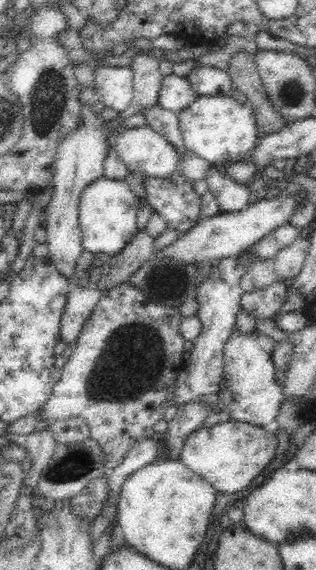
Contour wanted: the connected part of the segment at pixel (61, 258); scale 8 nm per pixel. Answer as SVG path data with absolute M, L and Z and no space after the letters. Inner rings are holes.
M103 106L88 108L81 107L82 122L79 129L70 133L58 146L57 154L54 159L54 174L50 182L54 188L53 196L47 206L43 209L42 225L47 232L48 256L58 273L67 279L74 276L76 261L80 258L84 250L80 227L78 226L78 198L80 192L100 176L104 176L102 162L109 148L106 143L108 127L104 120L100 120L95 113L100 111Z

